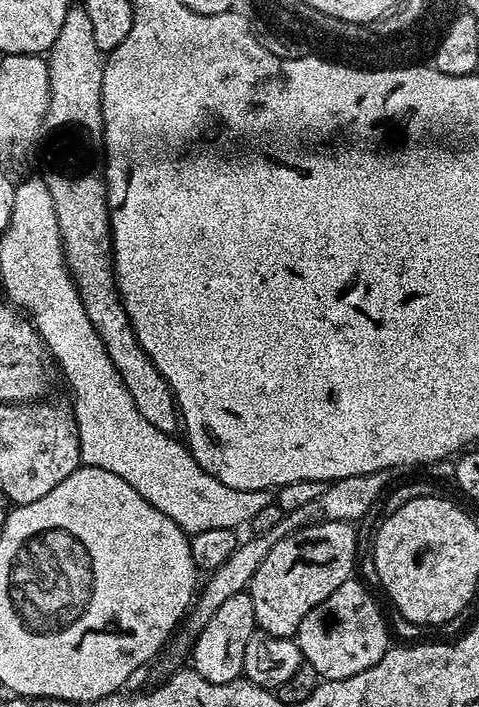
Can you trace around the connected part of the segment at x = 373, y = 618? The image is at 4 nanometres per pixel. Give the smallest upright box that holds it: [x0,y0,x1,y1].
[295,578,390,680]

